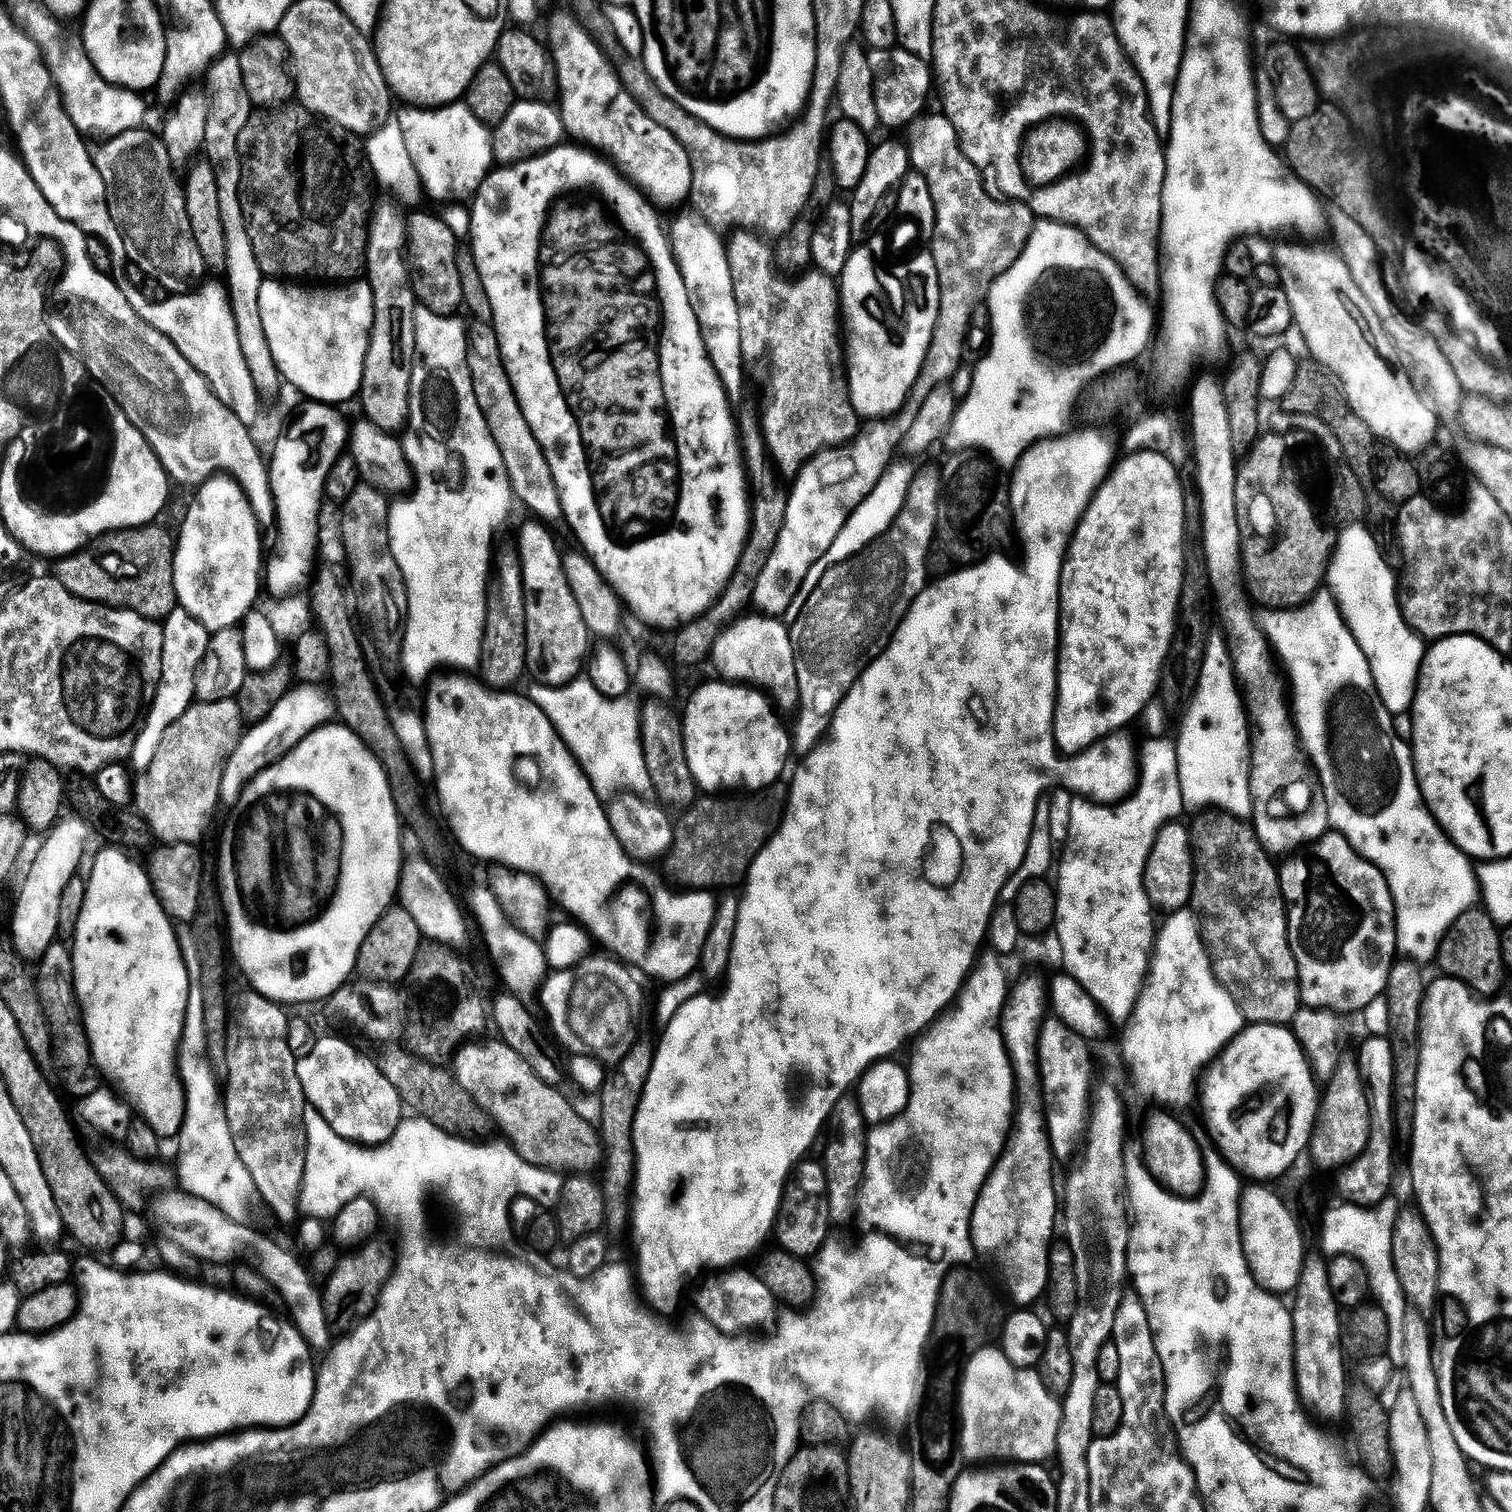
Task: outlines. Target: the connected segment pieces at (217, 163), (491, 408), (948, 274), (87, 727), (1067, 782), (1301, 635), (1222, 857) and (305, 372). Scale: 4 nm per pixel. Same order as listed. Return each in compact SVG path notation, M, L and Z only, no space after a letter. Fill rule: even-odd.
M226 54L213 64L207 74L208 110L206 118L206 138L204 139L203 153L205 159L212 165L218 178L219 201L221 213L228 212L228 204L224 204L224 196L228 192L238 192L238 162L236 162L236 136L252 116L254 107L252 99L248 96L248 87L244 84L242 68L240 68L239 55Z
M491 323L471 325L468 334L468 365L476 397L490 426L490 434L504 459L515 499L519 503L521 500L536 515L533 517L544 522L559 521L563 517L564 507L560 505L560 492L556 488L550 462L538 438L530 430L530 422L526 422L526 414L518 402L504 365L500 339L496 337L495 327Z
M921 115L912 121L906 147L911 167L926 178L930 186L930 194L934 198L934 210L936 211L936 227L930 251L934 258L934 266L938 266L938 282L940 283L940 309L938 310L938 322L934 326L934 338L930 342L930 350L926 354L926 362L918 374L918 382L914 382L912 395L903 408L895 415L877 419L863 429L860 435L849 443L841 444L833 448L826 448L817 456L812 457L795 477L796 485L791 485L788 493L788 505L786 506L786 522L782 526L782 534L778 534L778 546L766 562L766 570L758 577L758 586L754 590L752 603L757 613L773 618L783 617L784 611L796 600L800 587L808 580L812 567L827 554L835 549L835 540L842 528L850 518L852 512L862 501L870 495L878 486L879 480L887 472L897 459L896 451L901 451L902 445L908 439L910 426L914 426L914 418L918 418L918 410L922 410L922 402L930 398L935 388L945 387L956 376L960 363L964 360L964 347L968 344L968 331L972 328L972 319L976 316L976 307L983 305L988 298L988 291L992 283L1022 254L1022 250L1032 237L1032 229L1036 227L1038 220L1031 207L1024 202L1003 202L999 204L991 200L984 191L986 185L982 179L982 173L978 171L966 158L966 154L960 148L960 139L954 130L954 126L948 121L947 116Z
M88 638L88 644L70 642L60 660L60 692L62 714L82 734L116 736L120 740L137 740L152 700L160 686L150 686L144 666L130 648L120 650L106 642L106 638Z
M1123 731L1113 732L1096 744L1091 744L1085 752L1076 756L1065 755L1057 759L1051 768L1051 775L1064 788L1069 788L1076 798L1090 800L1094 804L1115 806L1128 799L1138 783L1138 744Z
M1321 590L1312 599L1299 608L1282 608L1279 610L1264 610L1258 616L1260 629L1267 636L1272 645L1283 669L1286 671L1287 679L1290 681L1290 707L1294 713L1296 731L1300 733L1301 745L1318 777L1318 788L1322 793L1322 804L1328 814L1328 823L1335 831L1340 832L1354 846L1354 850L1362 858L1366 858L1384 875L1390 886L1390 894L1394 898L1396 907L1396 947L1401 957L1407 958L1421 966L1433 963L1434 958L1440 955L1440 943L1444 936L1462 918L1462 914L1473 911L1481 899L1482 893L1478 883L1478 872L1473 861L1465 852L1458 847L1453 840L1444 835L1444 829L1437 824L1431 812L1424 806L1424 797L1420 794L1420 783L1416 781L1416 763L1412 761L1412 750L1407 739L1404 740L1396 733L1397 721L1386 710L1382 698L1376 692L1374 686L1374 674L1370 674L1370 662L1366 662L1366 654L1362 654L1362 646L1350 634L1350 630L1344 621L1344 615L1340 613L1332 593Z
M1204 810L1193 824L1190 824L1190 835L1192 837L1192 863L1194 871L1192 874L1192 903L1190 911L1200 926L1200 937L1204 939L1204 948L1212 959L1212 969L1218 978L1220 985L1234 998L1241 1017L1249 1025L1253 1024L1282 1024L1291 1025L1292 1019L1298 1015L1302 1007L1300 999L1300 979L1298 978L1298 966L1294 962L1294 954L1290 950L1288 941L1288 908L1284 902L1284 895L1280 889L1280 874L1277 865L1272 865L1269 849L1256 837L1256 830L1247 819L1231 816L1229 812L1219 810Z
M268 278L265 279L262 290L258 290L258 310L262 310L262 328L266 330L266 340L270 342L270 352L274 354L274 360L281 377L287 383L289 380L302 395L308 396L304 398L322 404L344 406L347 400L355 401L359 397L364 367L366 366L366 356L372 338L372 327L374 326L374 290L368 284L367 279L357 278L351 282L341 283L339 286L301 286L299 283L285 282L280 278Z

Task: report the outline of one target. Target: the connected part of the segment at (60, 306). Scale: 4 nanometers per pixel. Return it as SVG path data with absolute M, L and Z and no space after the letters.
M79 239L80 240L70 241L68 248L66 244L62 275L55 281L55 284L57 283L56 293L54 293L53 296L51 293L50 296L48 325L52 333L55 334L56 341L80 361L83 371L87 373L87 375L89 372L89 374L100 383L97 385L99 385L103 391L111 394L118 407L126 414L126 418L130 418L130 422L134 422L134 426L146 438L146 442L150 442L154 454L158 454L162 466L168 471L169 477L171 477L173 481L181 480L184 484L192 483L193 486L199 486L203 484L205 480L217 474L229 474L243 486L244 492L248 495L248 501L252 504L252 509L256 511L257 520L268 526L275 525L276 501L272 498L272 480L268 476L269 465L266 463L265 453L264 456L260 453L260 448L256 445L255 438L248 433L251 432L249 425L240 421L240 419L220 401L218 394L214 394L214 390L208 385L208 379L198 370L194 370L190 366L190 362L186 362L186 358L176 349L174 342L170 338L166 338L161 332L154 330L154 326L150 326L145 320L138 318L138 314L134 314L134 306L130 306L130 302L126 302L126 294L122 294L122 290L118 290L115 279L109 274L99 273L98 270L94 268L94 262L91 261L90 253L87 250L87 239Z

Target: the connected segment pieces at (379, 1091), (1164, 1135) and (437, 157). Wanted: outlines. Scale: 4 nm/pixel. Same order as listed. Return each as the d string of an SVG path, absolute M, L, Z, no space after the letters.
M324 1036L311 1045L296 1061L298 1082L302 1082L304 1099L342 1138L351 1140L354 1144L375 1146L385 1144L398 1130L398 1126L406 1119L406 1109L398 1090L390 1086L390 1078L382 1074L379 1063L375 1059L363 1056L352 1044L339 1040L336 1036Z
M1156 1110L1144 1124L1144 1152L1142 1159L1147 1170L1159 1184L1164 1185L1173 1196L1195 1198L1204 1190L1206 1179L1206 1156L1196 1145L1194 1137L1180 1120L1175 1120L1168 1110Z
M457 102L449 104L446 108L434 108L425 110L410 106L410 114L404 111L399 113L398 119L401 126L408 128L405 134L406 142L410 142L407 148L412 158L418 158L420 165L416 167L420 174L425 189L437 192L440 196L468 196L475 197L476 191L482 186L482 182L488 177L494 168L492 155L492 132L489 125L482 123L470 109L467 103Z

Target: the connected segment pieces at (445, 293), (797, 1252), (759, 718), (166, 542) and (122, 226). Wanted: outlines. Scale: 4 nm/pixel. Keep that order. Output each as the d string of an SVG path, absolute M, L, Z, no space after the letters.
M416 212L407 217L408 246L406 255L414 269L417 301L439 316L456 316L464 304L464 280L456 261L456 236L444 220L428 212Z
M804 1162L788 1177L784 1185L782 1202L776 1215L774 1240L785 1252L801 1258L812 1258L823 1248L824 1243L830 1239L828 1224L830 1213L828 1211L828 1187L823 1163L808 1164Z
M735 682L704 684L688 700L688 709L683 709L684 745L686 762L690 762L690 774L694 774L697 789L704 794L720 794L723 788L732 790L759 790L777 783L788 764L788 755L793 755L794 740L779 720L777 709L765 693Z
M153 522L143 528L110 532L73 556L63 557L54 575L78 598L163 621L178 607L178 601L174 590L174 536L160 526Z
M141 126L126 134L107 137L101 143L104 145L98 150L95 149L96 169L98 174L102 174L102 182L106 182L110 218L114 218L118 234L122 234L128 264L137 264L150 279L165 284L169 293L183 294L195 289L205 279L206 265L202 250L198 250L198 242L194 242L194 230L190 230L190 214L186 214L186 198L181 177L176 177L179 176L177 169L173 168L170 162L170 154L163 139L147 132L146 129L147 127Z

